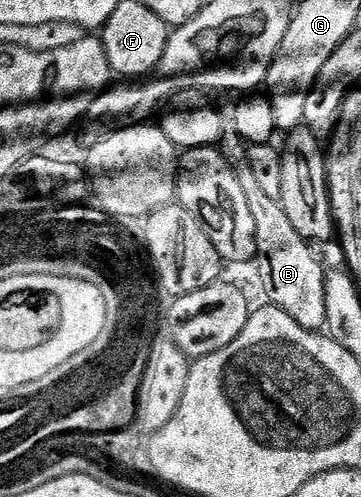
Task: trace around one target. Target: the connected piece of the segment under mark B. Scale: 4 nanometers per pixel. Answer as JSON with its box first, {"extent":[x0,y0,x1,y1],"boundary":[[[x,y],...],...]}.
{"extent":[219,127,326,332],"boundary":[[[233,127],[226,128],[219,144],[224,159],[230,163],[237,175],[241,191],[248,200],[252,212],[255,231],[256,261],[268,290],[272,305],[285,311],[297,321],[299,326],[311,332],[318,332],[326,326],[325,289],[326,270],[317,261],[312,246],[304,240],[293,223],[290,222],[283,206],[262,192],[247,163],[246,142]]]}

